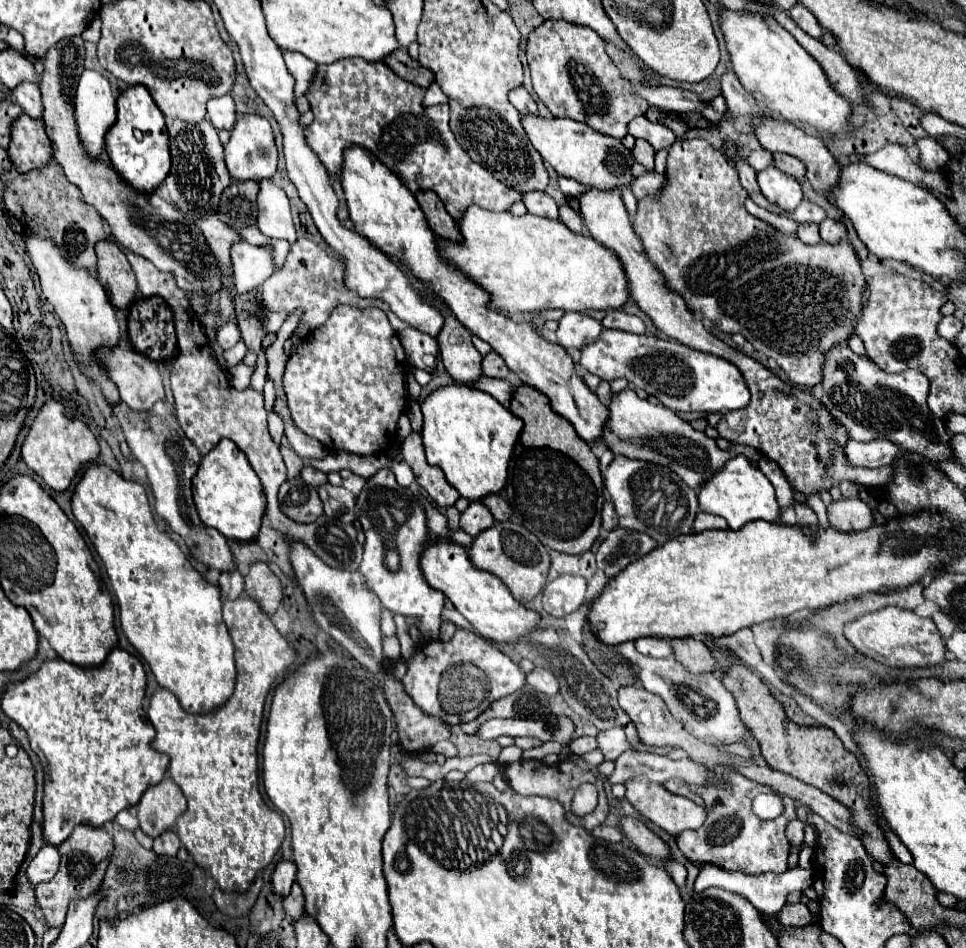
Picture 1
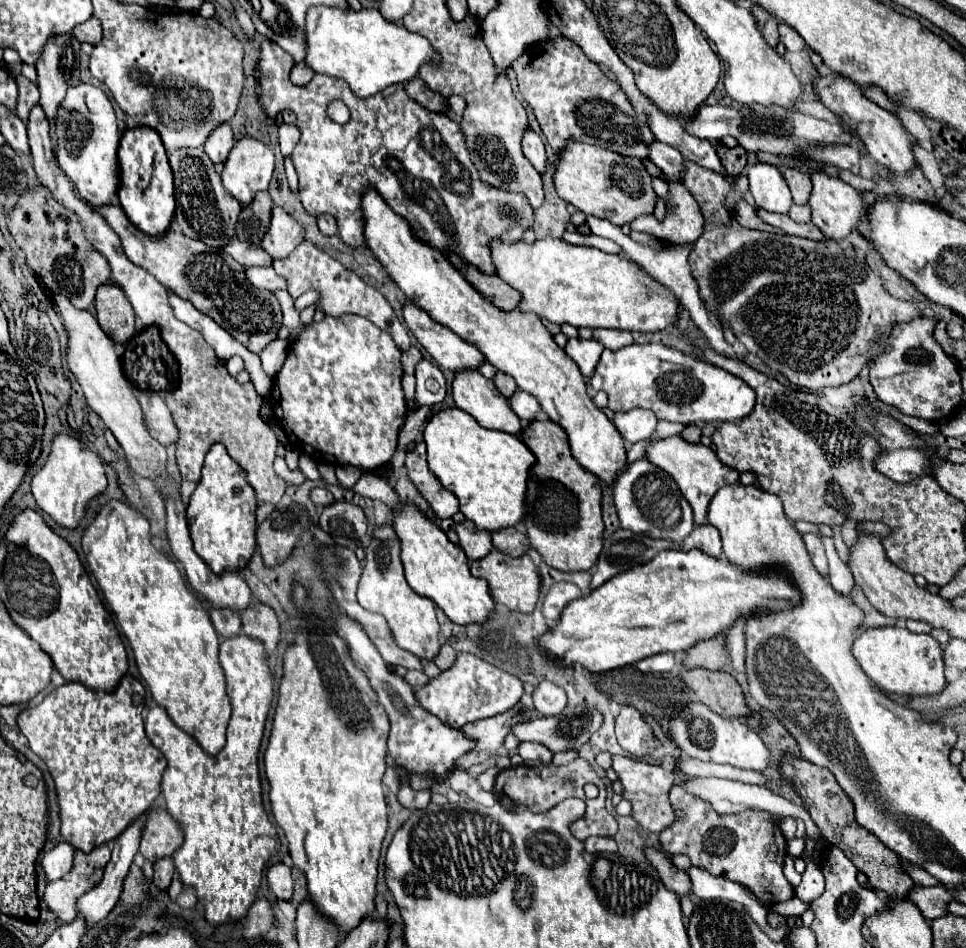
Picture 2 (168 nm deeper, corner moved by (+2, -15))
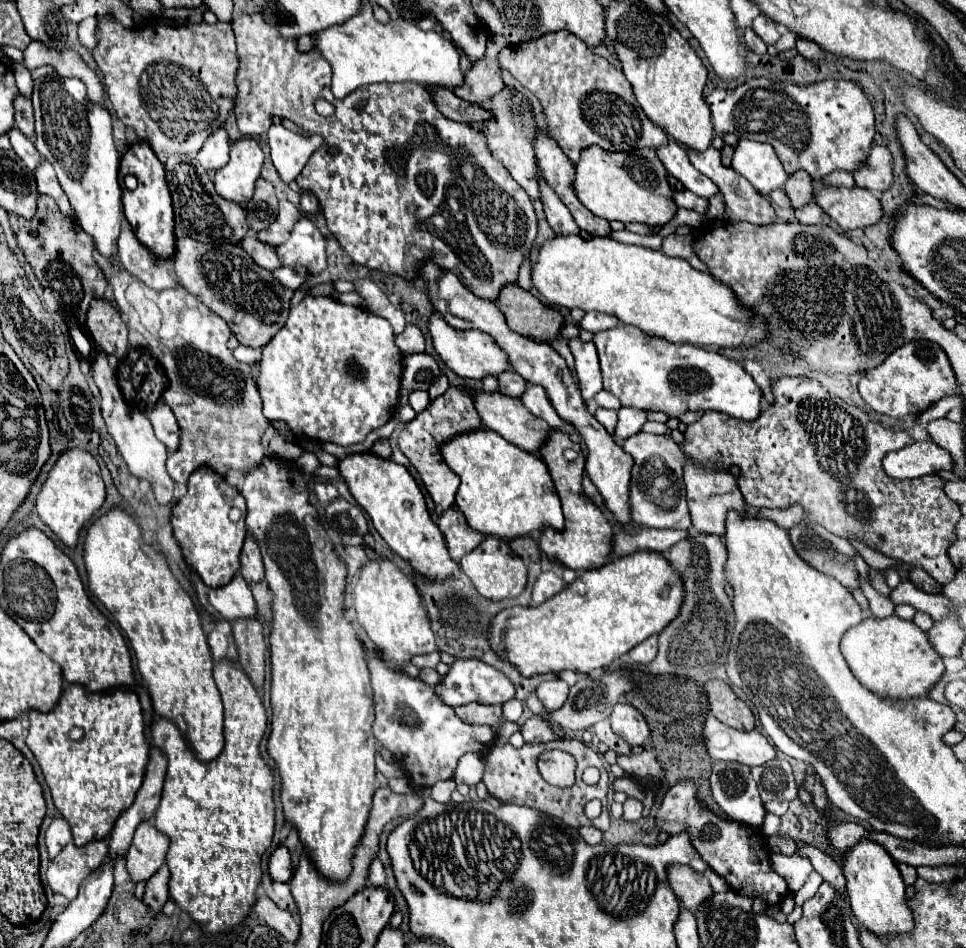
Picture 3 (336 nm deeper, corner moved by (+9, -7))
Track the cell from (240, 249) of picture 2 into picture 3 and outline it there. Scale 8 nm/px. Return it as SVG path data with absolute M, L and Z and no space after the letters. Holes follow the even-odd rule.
M248 234L242 244L240 244L254 260L256 264L260 264L262 268L268 268L268 270L276 270L276 268L282 268L284 264L280 264L280 258L276 256L276 248L270 246L270 244L264 244L256 238L256 234Z

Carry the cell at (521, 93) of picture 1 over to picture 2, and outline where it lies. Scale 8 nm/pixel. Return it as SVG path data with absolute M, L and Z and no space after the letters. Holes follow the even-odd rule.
M531 126L527 128L527 132L523 132L523 154L537 168L539 174L547 170L547 154L545 154L543 140L533 132Z

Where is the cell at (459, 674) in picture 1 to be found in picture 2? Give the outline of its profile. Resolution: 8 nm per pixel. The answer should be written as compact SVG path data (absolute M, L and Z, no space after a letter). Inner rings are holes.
M457 654L455 664L449 670L443 670L437 678L429 680L421 690L415 692L417 702L431 714L435 714L439 720L443 720L447 726L463 728L469 722L475 722L479 718L489 718L507 712L513 708L523 694L523 682L503 672L485 660L479 660L471 654Z

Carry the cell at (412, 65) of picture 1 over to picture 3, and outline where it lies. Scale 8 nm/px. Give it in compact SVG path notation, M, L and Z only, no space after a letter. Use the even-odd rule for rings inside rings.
M432 88L432 92L434 92L434 102L436 102L438 110L444 116L448 116L450 120L466 122L466 124L482 124L482 122L494 118L486 108L460 100L448 88Z

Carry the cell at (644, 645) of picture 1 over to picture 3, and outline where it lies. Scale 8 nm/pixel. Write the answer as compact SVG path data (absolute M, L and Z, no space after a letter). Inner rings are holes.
M650 636L648 640L644 640L644 642L640 642L638 646L634 646L634 648L628 652L628 656L630 656L634 662L638 662L638 664L648 664L648 662L654 660L656 652L658 652L658 638L656 638L656 636Z

